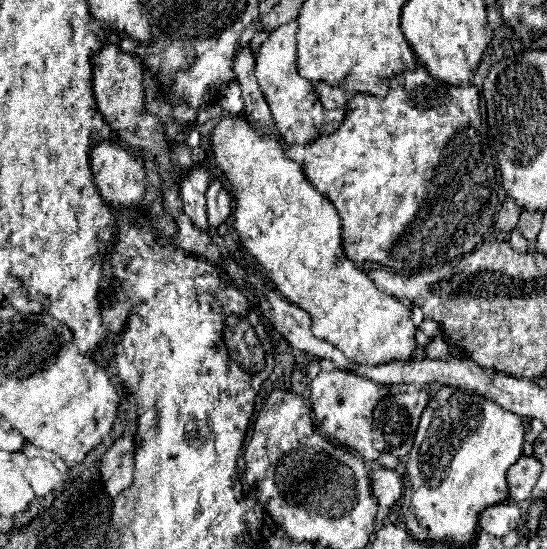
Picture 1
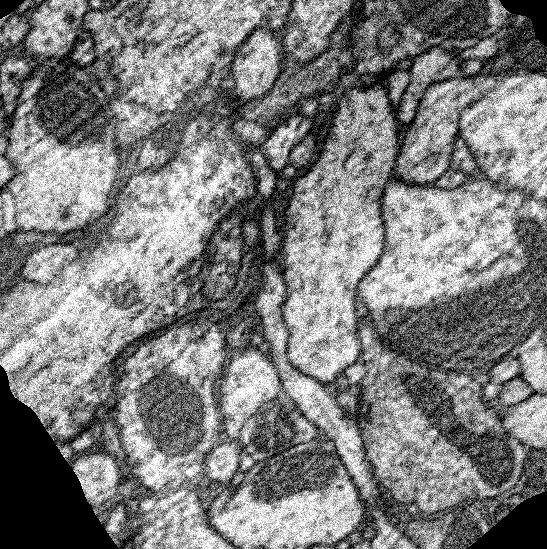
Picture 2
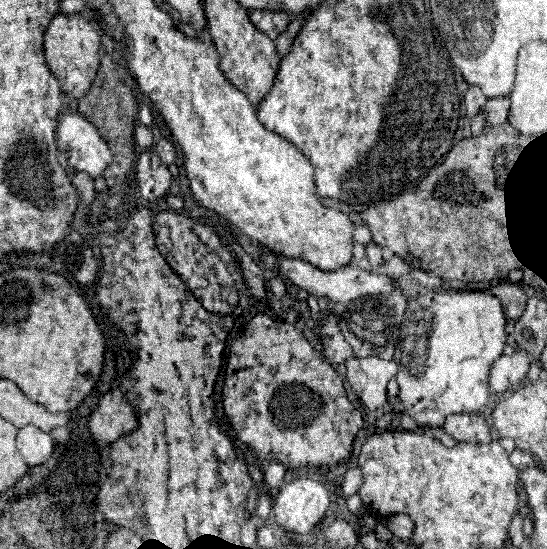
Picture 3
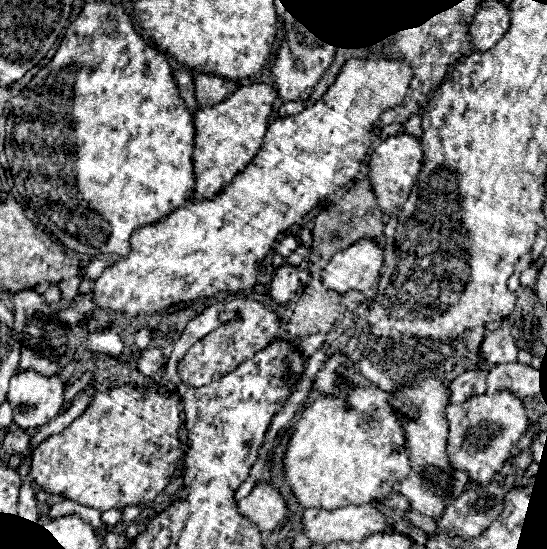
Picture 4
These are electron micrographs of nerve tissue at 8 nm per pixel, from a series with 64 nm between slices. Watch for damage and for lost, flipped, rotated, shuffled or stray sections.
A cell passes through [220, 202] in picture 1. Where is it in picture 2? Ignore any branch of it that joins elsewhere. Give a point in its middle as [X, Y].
[300, 157]

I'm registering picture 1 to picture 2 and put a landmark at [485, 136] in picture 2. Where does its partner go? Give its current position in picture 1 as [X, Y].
[329, 64]

